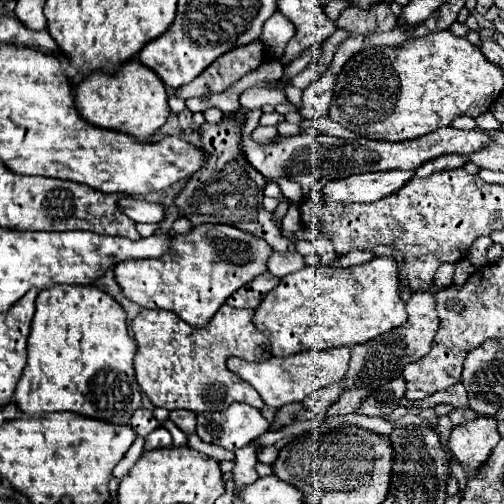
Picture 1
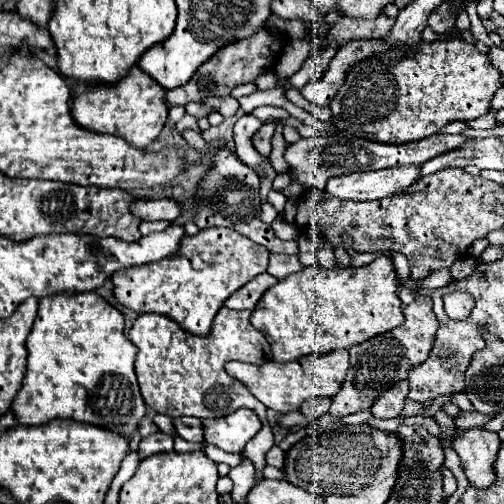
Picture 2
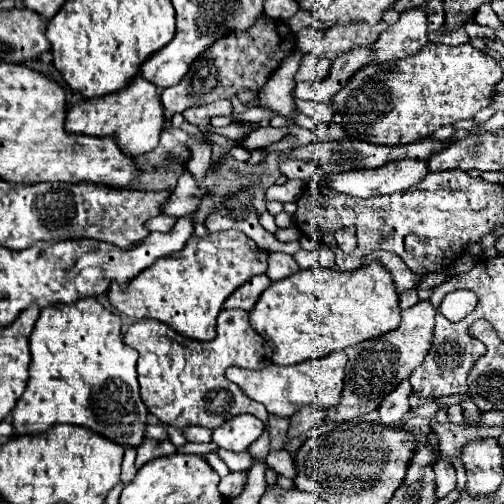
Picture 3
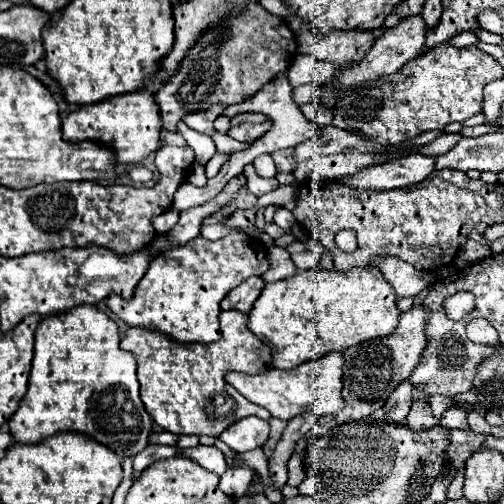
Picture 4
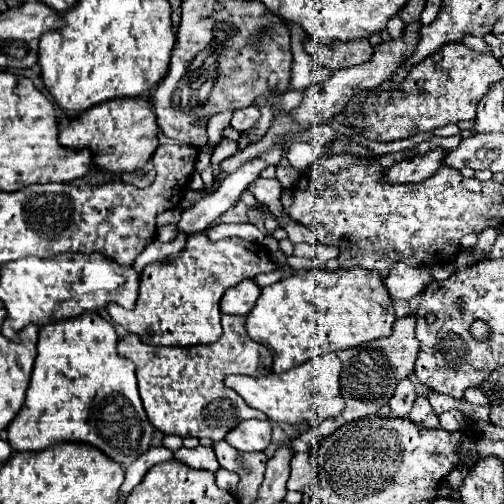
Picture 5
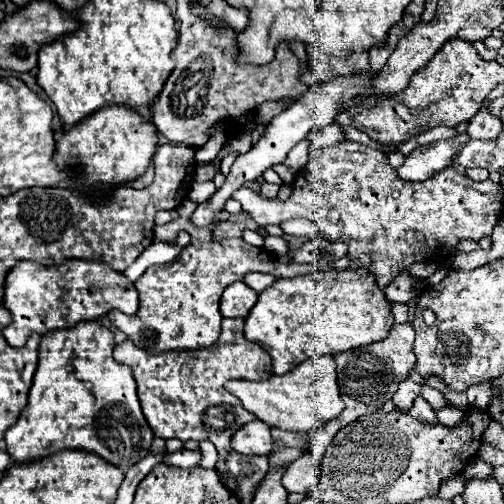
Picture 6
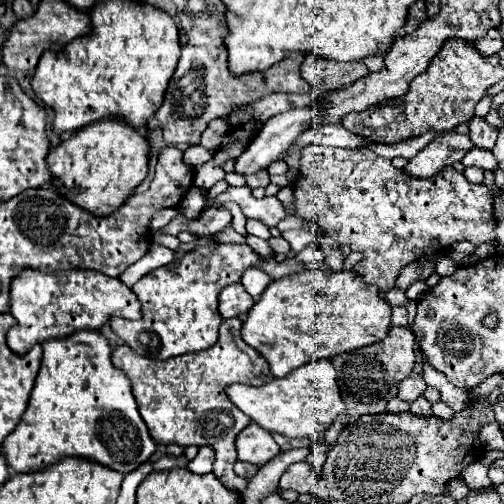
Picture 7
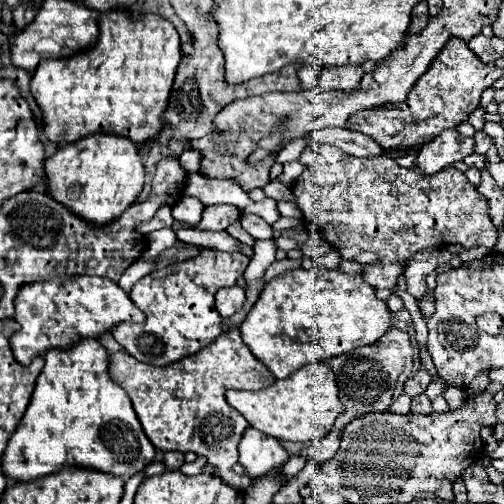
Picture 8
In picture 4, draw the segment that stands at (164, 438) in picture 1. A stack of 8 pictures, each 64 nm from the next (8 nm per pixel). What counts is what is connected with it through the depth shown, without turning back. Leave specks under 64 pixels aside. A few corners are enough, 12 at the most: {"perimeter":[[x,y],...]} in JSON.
{"perimeter":[[148,444],[134,456],[134,478],[160,458],[176,454],[174,446]]}

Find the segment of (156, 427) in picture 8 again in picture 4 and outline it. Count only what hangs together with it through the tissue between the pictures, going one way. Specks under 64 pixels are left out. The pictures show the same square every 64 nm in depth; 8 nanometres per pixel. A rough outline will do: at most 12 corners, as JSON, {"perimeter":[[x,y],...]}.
{"perimeter":[[236,310],[222,338],[182,344],[128,328],[140,398],[174,434],[218,436],[270,414],[224,380],[258,374],[270,348]]}

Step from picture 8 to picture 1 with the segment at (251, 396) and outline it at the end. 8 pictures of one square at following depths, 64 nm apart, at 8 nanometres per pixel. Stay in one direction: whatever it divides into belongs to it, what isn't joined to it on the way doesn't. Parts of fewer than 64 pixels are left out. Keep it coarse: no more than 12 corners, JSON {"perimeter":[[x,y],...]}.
{"perimeter":[[352,348],[306,350],[228,368],[280,408],[340,380]]}

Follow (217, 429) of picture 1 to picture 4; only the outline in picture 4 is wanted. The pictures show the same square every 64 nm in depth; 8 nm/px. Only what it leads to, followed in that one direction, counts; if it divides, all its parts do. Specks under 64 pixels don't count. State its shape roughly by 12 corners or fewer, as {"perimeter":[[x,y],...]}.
{"perimeter":[[256,416],[234,422],[218,436],[234,452],[264,446],[268,422]]}

